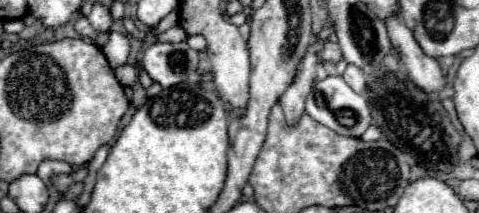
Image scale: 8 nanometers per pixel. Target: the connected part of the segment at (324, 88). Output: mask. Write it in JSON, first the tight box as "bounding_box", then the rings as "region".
{"bounding_box":[306,77,372,137],"region":[[[326,77],[324,81],[316,81],[306,99],[306,113],[310,113],[310,117],[314,117],[322,125],[330,127],[338,135],[346,135],[346,137],[360,137],[366,131],[366,127],[372,125],[366,95],[356,93],[342,77]]]}

